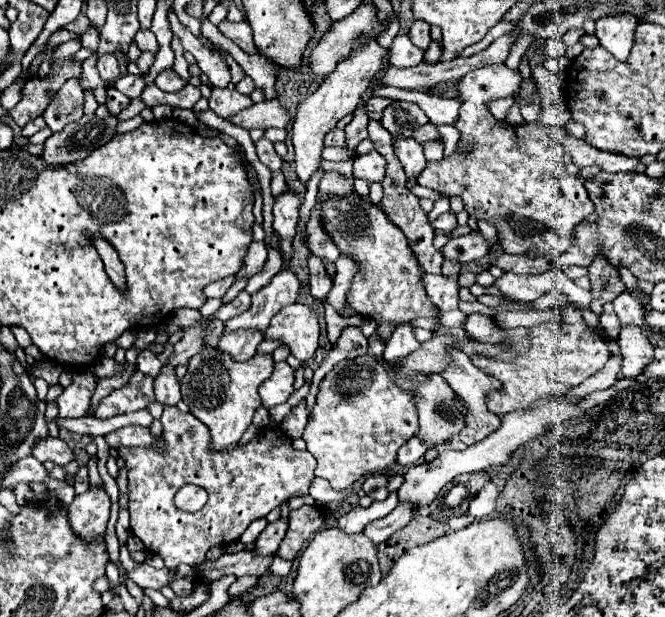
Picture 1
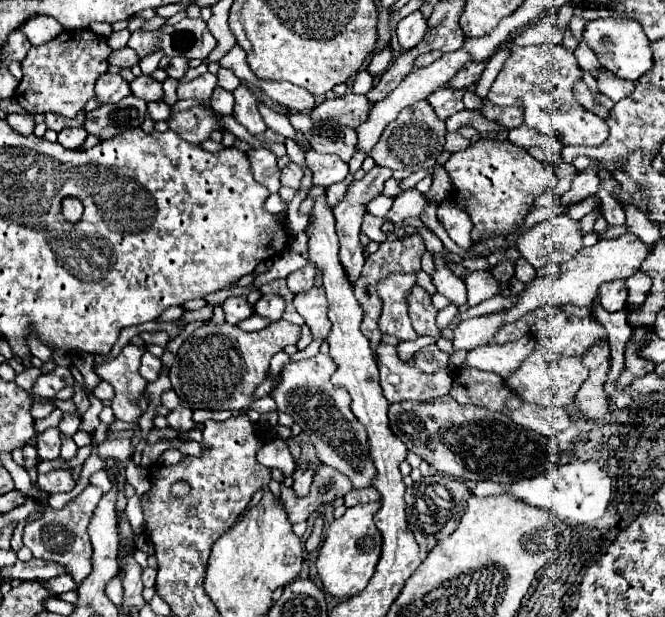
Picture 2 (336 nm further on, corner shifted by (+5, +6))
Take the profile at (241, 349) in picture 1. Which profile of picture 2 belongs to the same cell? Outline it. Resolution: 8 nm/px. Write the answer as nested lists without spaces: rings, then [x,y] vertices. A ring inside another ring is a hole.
[[[266,294],[254,304],[254,314],[268,322],[278,322],[284,314],[284,300],[276,294]]]

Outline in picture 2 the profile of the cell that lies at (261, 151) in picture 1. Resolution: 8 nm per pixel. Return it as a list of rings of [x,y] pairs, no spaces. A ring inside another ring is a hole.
[[[240,84],[234,90],[234,120],[240,122],[250,134],[258,136],[266,130],[266,124],[258,112],[258,100],[254,98],[254,94],[250,92],[250,88],[246,84]]]

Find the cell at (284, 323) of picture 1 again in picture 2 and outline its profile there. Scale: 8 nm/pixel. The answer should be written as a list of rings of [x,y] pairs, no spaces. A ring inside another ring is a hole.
[[[310,288],[306,292],[298,292],[292,304],[304,318],[306,326],[310,328],[312,338],[326,340],[330,332],[330,320],[326,318],[326,296],[322,294],[322,288]]]

